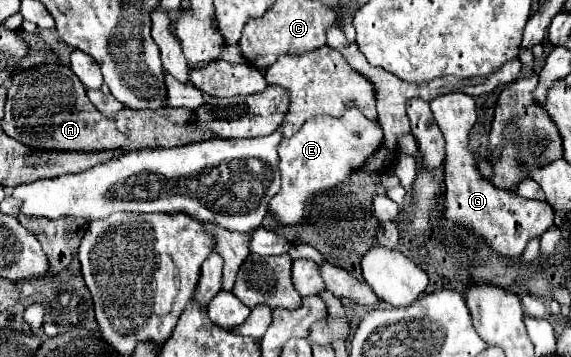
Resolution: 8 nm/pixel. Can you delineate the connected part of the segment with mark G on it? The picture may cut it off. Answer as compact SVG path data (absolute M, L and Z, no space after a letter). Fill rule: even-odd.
M447 93L439 95L431 101L431 111L435 121L447 141L447 161L445 161L445 217L447 225L469 227L471 231L485 237L485 241L501 255L501 257L519 257L527 243L543 235L553 225L553 207L543 201L523 199L515 193L503 191L493 187L485 177L479 175L475 169L475 161L471 151L467 149L467 135L473 127L477 113L475 113L475 99L465 93Z

